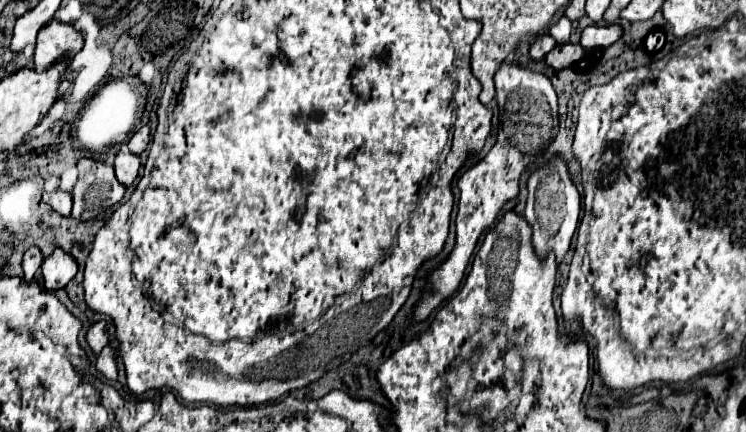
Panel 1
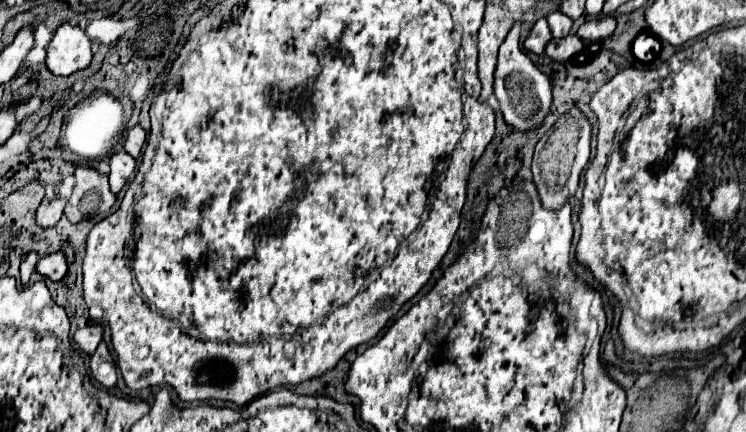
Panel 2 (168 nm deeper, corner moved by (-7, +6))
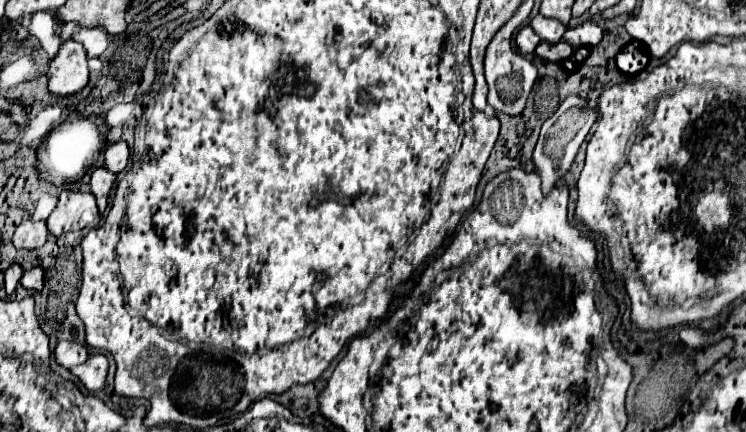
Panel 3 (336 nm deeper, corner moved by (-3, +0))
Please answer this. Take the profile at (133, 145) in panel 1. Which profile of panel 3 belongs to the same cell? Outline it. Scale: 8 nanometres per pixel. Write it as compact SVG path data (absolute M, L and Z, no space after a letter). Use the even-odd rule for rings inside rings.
M126 142L110 144L110 146L104 150L104 168L110 170L112 174L120 174L120 172L126 168L128 158L130 158L130 150L128 150Z

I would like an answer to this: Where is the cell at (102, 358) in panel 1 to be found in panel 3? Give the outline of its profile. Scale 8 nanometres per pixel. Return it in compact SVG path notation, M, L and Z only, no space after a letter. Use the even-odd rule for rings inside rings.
M94 354L94 356L88 356L88 360L84 364L70 368L70 372L90 392L104 390L104 380L106 380L106 374L108 374L108 360L102 354Z

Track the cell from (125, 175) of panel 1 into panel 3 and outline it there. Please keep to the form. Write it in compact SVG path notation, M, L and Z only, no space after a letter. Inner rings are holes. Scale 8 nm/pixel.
M96 168L92 172L92 178L90 178L90 192L96 196L96 204L98 204L98 210L100 214L106 210L106 204L108 204L108 194L110 194L110 188L116 180L116 174L108 172L106 168Z

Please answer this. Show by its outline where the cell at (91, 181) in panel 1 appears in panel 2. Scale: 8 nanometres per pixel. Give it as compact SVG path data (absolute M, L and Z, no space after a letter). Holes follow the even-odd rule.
M76 166L76 186L64 210L72 224L108 212L114 202L116 194L110 190L108 174L102 174L92 166Z

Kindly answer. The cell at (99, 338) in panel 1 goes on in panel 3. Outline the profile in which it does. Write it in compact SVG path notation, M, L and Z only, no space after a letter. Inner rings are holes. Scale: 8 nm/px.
M60 340L54 348L54 360L56 364L64 366L64 368L72 368L82 364L88 358L86 346L78 344L78 342L68 342L68 340Z

